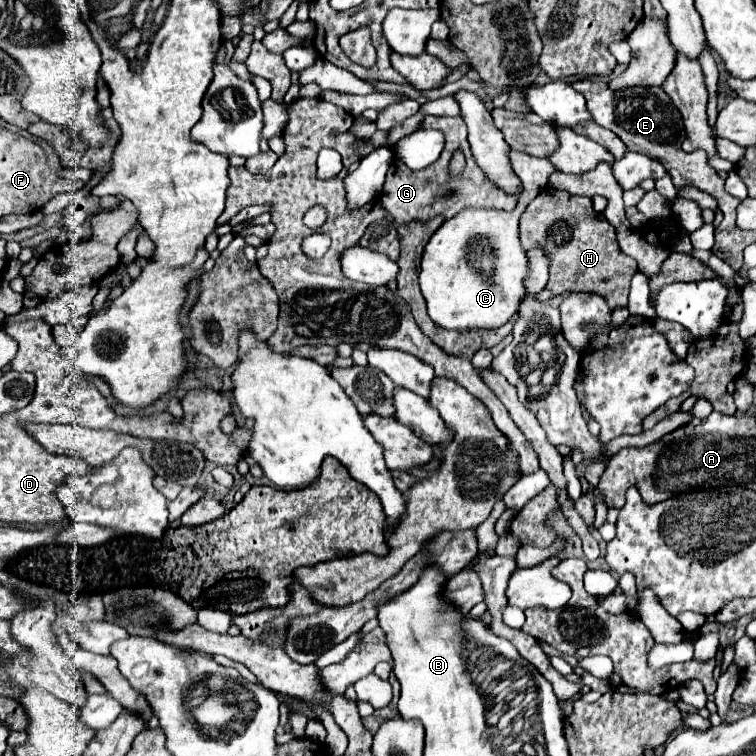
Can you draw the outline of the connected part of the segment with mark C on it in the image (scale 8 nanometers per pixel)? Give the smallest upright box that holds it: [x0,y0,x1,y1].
[418,198,530,330]

